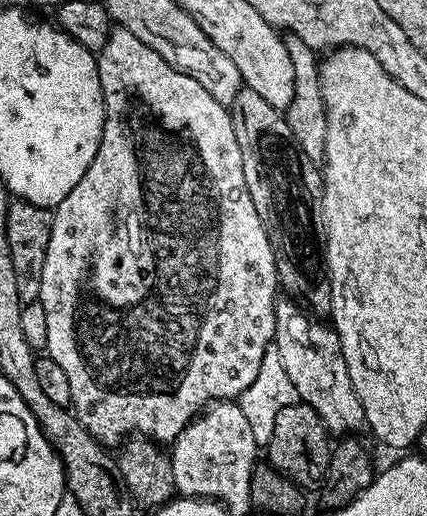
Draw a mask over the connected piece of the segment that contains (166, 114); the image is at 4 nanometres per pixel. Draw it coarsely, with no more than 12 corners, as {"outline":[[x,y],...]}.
{"outline":[[128,29],[55,206],[46,353],[171,443],[276,336],[229,106]]}

